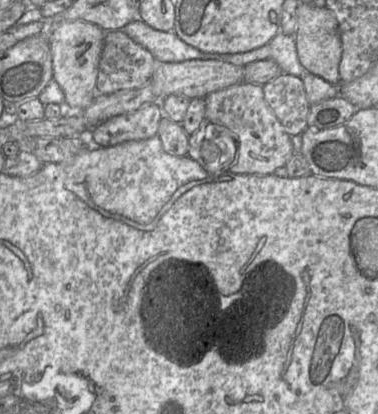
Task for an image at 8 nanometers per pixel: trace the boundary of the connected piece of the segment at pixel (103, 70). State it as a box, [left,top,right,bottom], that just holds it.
[96,30,156,95]

